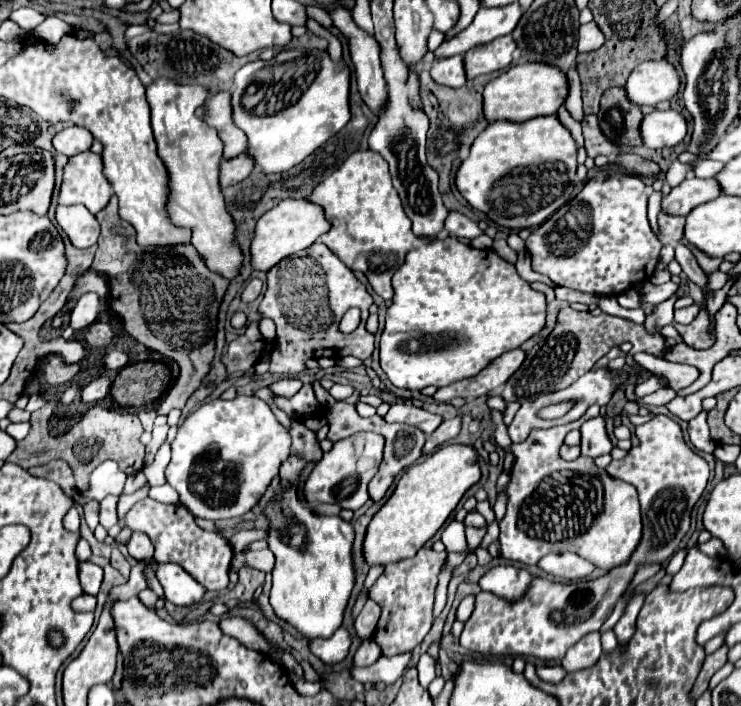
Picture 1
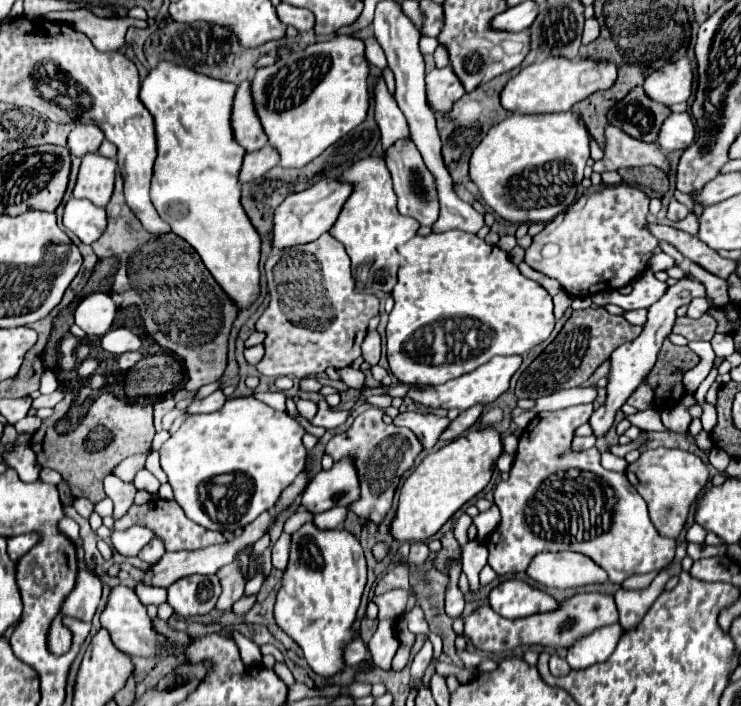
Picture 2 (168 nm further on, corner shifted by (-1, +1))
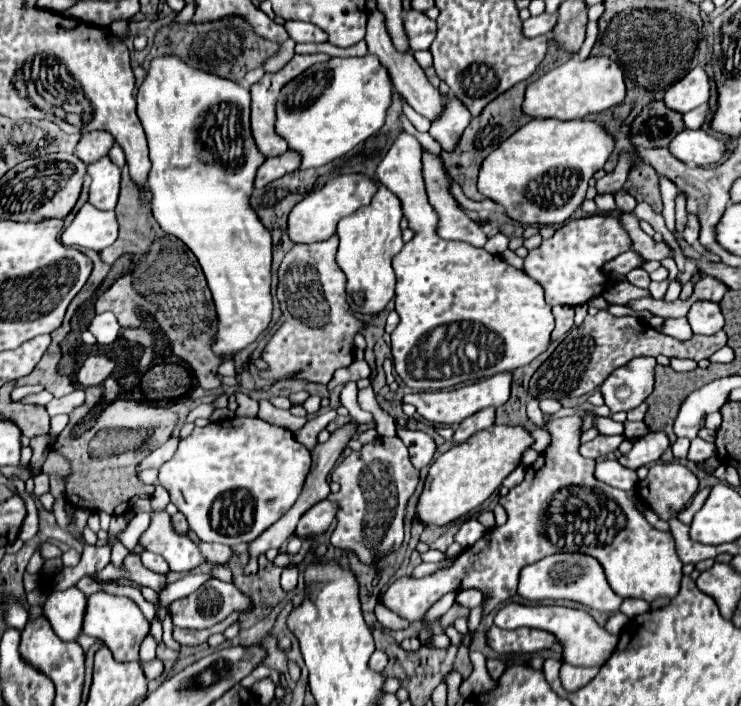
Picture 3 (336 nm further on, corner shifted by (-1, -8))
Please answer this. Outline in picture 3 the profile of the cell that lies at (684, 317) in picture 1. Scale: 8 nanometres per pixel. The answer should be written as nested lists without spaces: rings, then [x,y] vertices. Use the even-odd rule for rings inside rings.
[[[702,300],[690,308],[688,322],[690,322],[694,334],[714,334],[714,332],[722,330],[724,316],[716,302]]]

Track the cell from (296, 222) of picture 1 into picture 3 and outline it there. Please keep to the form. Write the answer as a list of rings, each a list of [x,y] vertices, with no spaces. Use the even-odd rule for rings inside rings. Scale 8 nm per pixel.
[[[344,174],[332,178],[324,188],[310,192],[308,196],[304,196],[304,200],[300,200],[300,204],[296,204],[296,208],[292,208],[288,216],[290,240],[294,244],[314,244],[314,242],[328,240],[336,232],[336,224],[340,218],[350,216],[360,206],[370,204],[376,188],[378,188],[376,180],[362,174]]]

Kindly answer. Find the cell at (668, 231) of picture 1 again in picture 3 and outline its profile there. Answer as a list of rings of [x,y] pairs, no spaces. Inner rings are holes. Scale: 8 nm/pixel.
[[[682,194],[676,196],[676,232],[680,234],[686,226],[686,200]]]

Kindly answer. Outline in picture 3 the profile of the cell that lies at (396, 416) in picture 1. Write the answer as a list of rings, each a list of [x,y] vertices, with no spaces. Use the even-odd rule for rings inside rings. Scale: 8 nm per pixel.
[[[398,428],[396,434],[402,438],[406,448],[410,450],[410,460],[416,468],[424,468],[432,462],[436,452],[436,442],[432,436],[428,436],[422,430],[408,430],[408,428]]]

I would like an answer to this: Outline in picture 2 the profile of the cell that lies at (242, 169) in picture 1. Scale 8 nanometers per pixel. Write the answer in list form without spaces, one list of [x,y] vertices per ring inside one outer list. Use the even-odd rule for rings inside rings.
[[[270,145],[260,149],[260,151],[248,153],[244,157],[244,163],[242,163],[242,169],[240,169],[240,183],[248,183],[248,181],[264,175],[272,167],[276,167],[278,163],[280,163],[280,155]]]

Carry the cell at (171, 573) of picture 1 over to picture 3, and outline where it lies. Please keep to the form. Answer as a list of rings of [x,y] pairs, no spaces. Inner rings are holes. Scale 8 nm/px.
[[[216,578],[204,582],[190,596],[170,604],[172,622],[178,628],[210,628],[234,610],[248,610],[250,600],[234,586]]]

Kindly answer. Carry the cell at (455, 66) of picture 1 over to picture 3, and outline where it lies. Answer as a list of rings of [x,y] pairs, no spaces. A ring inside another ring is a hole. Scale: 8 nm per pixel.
[[[446,94],[444,112],[440,112],[440,120],[432,120],[432,126],[428,132],[434,140],[440,142],[444,150],[452,150],[462,136],[460,132],[464,132],[464,128],[468,126],[470,118],[472,116],[468,108],[464,108],[464,104],[460,104],[452,94]]]

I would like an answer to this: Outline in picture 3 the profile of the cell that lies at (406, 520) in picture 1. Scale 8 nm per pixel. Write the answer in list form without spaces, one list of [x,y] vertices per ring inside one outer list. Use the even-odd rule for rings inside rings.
[[[492,426],[492,430],[480,430],[466,442],[454,444],[430,466],[422,494],[418,496],[414,520],[440,528],[478,508],[520,464],[522,452],[532,442],[532,436],[520,426]]]

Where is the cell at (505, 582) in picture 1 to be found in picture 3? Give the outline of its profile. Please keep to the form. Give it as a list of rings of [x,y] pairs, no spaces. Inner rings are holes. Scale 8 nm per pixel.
[[[510,600],[496,612],[494,624],[504,630],[514,630],[514,626],[520,626],[520,628],[528,626],[528,628],[540,628],[540,630],[552,632],[564,644],[564,652],[562,652],[564,662],[572,666],[582,666],[582,668],[602,666],[618,644],[618,636],[598,626],[588,612],[566,608],[566,606],[524,606]]]

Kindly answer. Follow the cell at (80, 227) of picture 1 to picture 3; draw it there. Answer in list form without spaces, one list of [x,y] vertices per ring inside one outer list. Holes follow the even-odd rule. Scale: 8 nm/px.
[[[84,204],[74,216],[72,224],[64,228],[62,242],[66,246],[102,250],[114,244],[116,236],[118,236],[118,224],[114,212],[102,212],[90,204]]]

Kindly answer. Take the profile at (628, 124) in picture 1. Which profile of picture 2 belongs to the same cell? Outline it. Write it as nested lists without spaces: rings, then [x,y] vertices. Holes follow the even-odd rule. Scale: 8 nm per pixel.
[[[636,87],[616,107],[610,109],[608,121],[634,139],[654,143],[658,139],[662,123],[670,113],[672,111],[666,105],[652,101],[642,87]]]

